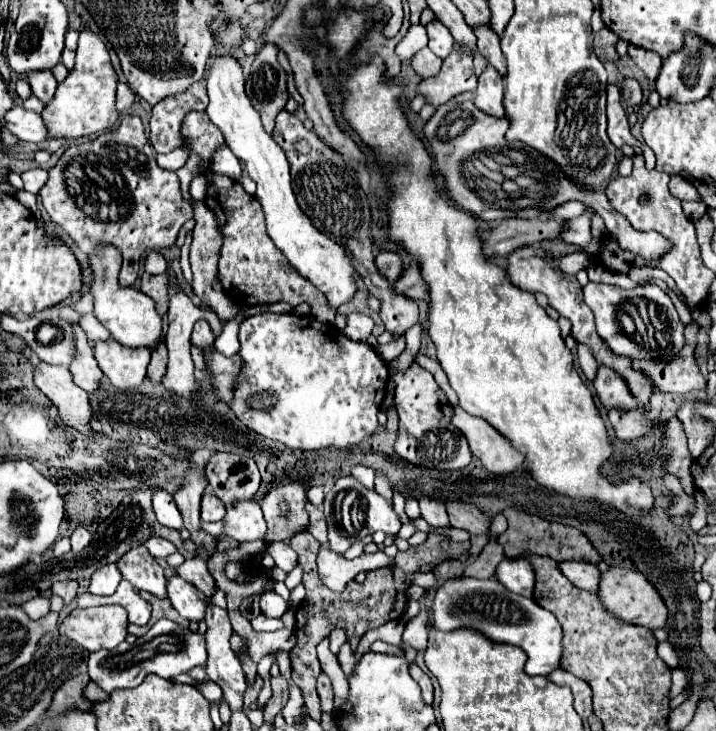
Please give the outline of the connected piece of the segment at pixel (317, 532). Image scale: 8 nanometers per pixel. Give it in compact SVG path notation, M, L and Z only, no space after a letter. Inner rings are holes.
M308 503L308 507L306 507L306 511L308 511L308 515L310 515L308 531L310 531L322 545L326 545L326 541L328 541L328 537L326 537L326 519L324 519L322 511L320 511L318 507L310 505L310 503Z

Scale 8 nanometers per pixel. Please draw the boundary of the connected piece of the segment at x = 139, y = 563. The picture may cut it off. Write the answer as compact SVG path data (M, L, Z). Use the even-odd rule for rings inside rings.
M144 545L132 547L132 551L126 551L122 559L116 563L120 575L130 581L138 591L150 591L156 597L166 597L166 577L162 567L158 565L148 551L144 551Z

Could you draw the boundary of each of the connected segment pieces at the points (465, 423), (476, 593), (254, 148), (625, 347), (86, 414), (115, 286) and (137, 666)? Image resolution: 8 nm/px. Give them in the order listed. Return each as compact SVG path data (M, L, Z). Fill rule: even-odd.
M454 407L450 423L468 439L472 455L490 473L510 473L520 469L524 455L518 453L490 423L468 415L462 407Z
M462 575L442 583L434 593L430 625L440 631L474 629L494 643L520 647L528 655L524 665L524 671L528 675L548 675L558 667L560 661L562 627L556 617L550 611L542 609L534 599L508 591L496 579L474 579Z
M216 55L216 61L210 67L206 81L210 97L206 113L210 121L222 131L232 153L242 161L244 169L248 171L248 177L256 181L256 197L260 199L260 205L264 209L270 239L286 255L290 265L312 285L316 285L320 293L326 295L330 307L340 307L356 293L356 271L352 269L344 249L332 239L328 239L324 233L320 233L298 207L296 195L290 187L290 165L286 161L284 151L264 131L260 123L260 113L252 107L250 99L244 93L242 67L230 55Z
M588 283L584 287L584 303L596 317L598 335L612 351L616 351L616 355L672 361L672 357L678 357L678 351L684 347L684 323L680 321L672 299L660 287L636 285L634 289L620 289L606 283Z
M36 363L34 383L58 407L64 423L76 427L84 435L94 435L90 427L92 411L88 405L88 393L72 381L68 367Z
M108 243L96 245L96 251L88 255L92 269L90 295L94 297L94 317L110 331L110 335L124 347L154 347L162 339L162 319L154 309L148 295L138 289L122 287L118 283L120 273L120 251Z
M160 619L150 627L150 631L136 639L136 643L128 645L126 641L114 647L112 651L96 651L90 653L88 659L88 675L96 681L104 691L112 693L114 689L138 687L148 673L156 673L164 679L176 679L178 675L188 673L198 665L206 665L206 641L198 631L190 631L170 619Z

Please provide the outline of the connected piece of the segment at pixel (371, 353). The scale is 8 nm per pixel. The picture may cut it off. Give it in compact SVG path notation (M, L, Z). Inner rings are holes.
M260 313L248 317L240 325L238 341L240 349L236 355L242 359L242 369L236 379L234 399L228 405L238 419L258 435L300 451L320 451L328 447L346 451L364 443L378 429L376 415L386 397L390 373L388 365L368 343L356 343L342 335L340 347L334 325L322 325L318 319L312 319L312 315L296 313Z

